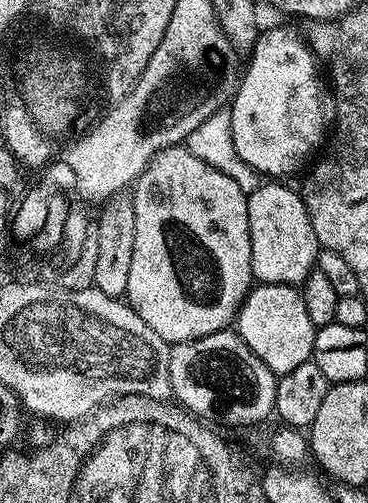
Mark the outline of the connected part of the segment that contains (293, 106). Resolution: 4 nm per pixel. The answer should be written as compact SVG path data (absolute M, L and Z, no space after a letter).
M270 28L267 32L265 29L249 56L250 65L247 68L245 65L238 90L229 105L232 142L236 146L236 154L240 154L240 158L244 158L244 162L248 162L255 172L266 178L286 178L282 176L292 175L325 142L326 131L329 128L331 131L336 120L334 93L324 79L323 69L322 72L318 69L313 50L302 41L301 34L294 28Z

